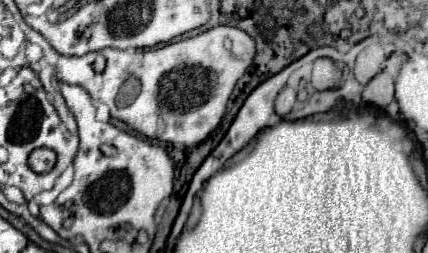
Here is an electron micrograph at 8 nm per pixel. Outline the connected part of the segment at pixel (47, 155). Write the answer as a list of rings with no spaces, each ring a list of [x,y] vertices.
[[[37,148],[37,150],[33,150],[31,156],[29,156],[29,166],[31,166],[31,170],[33,170],[33,172],[39,172],[39,174],[53,170],[55,162],[57,162],[57,154],[55,154],[53,150],[49,150],[49,148]]]

